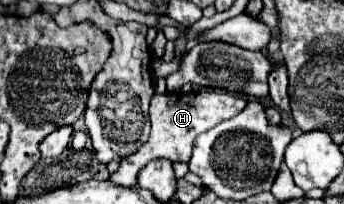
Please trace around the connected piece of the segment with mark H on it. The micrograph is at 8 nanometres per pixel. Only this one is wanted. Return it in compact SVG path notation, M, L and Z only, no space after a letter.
M192 91L192 93L168 93L168 95L154 95L150 103L150 121L152 131L148 141L130 157L120 161L120 169L116 173L110 173L110 179L114 185L120 187L134 187L138 171L156 157L166 157L170 161L184 161L188 163L192 155L192 143L194 139L216 127L218 123L238 115L246 107L246 99L241 94L216 91Z

